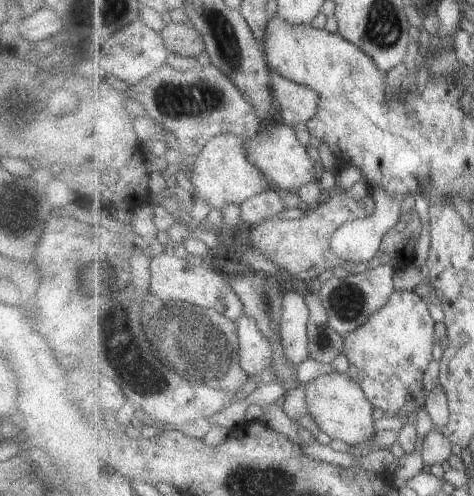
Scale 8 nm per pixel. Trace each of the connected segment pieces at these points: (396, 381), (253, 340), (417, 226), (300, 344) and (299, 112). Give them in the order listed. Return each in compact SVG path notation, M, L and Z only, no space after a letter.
M397 289L391 294L389 302L381 310L377 310L361 328L344 336L344 355L349 364L346 373L361 385L365 396L372 401L374 408L379 408L385 413L385 417L398 415L399 410L423 390L423 374L429 362L435 358L433 339L438 338L436 323L431 318L427 306L428 300L421 298L417 292Z
M243 313L236 322L240 338L240 365L245 372L257 374L269 367L273 362L273 345L258 327L257 321Z
M415 208L402 214L399 222L385 234L377 256L367 264L369 268L387 265L395 271L407 270L415 260L415 244L421 236L421 222Z
M288 291L281 306L281 350L291 366L299 366L309 358L308 320L310 310L306 296Z
M271 69L271 88L277 108L278 119L294 127L306 124L319 110L319 93L313 88L287 80L279 72Z

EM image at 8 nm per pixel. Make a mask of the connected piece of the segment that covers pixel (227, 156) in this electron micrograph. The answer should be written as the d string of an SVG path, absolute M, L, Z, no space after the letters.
M221 134L209 140L205 148L196 156L192 168L193 198L203 200L212 209L228 204L240 205L248 198L269 191L271 186L257 166L249 160L245 150L245 137L235 134Z

